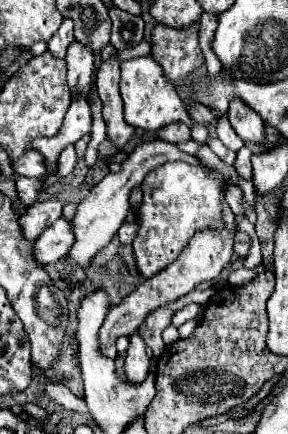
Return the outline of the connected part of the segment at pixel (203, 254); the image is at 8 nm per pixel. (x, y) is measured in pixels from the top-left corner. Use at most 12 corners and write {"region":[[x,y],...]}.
{"region":[[202,230],[176,262],[112,306],[100,348],[148,314],[214,280],[230,264],[234,234]]}

